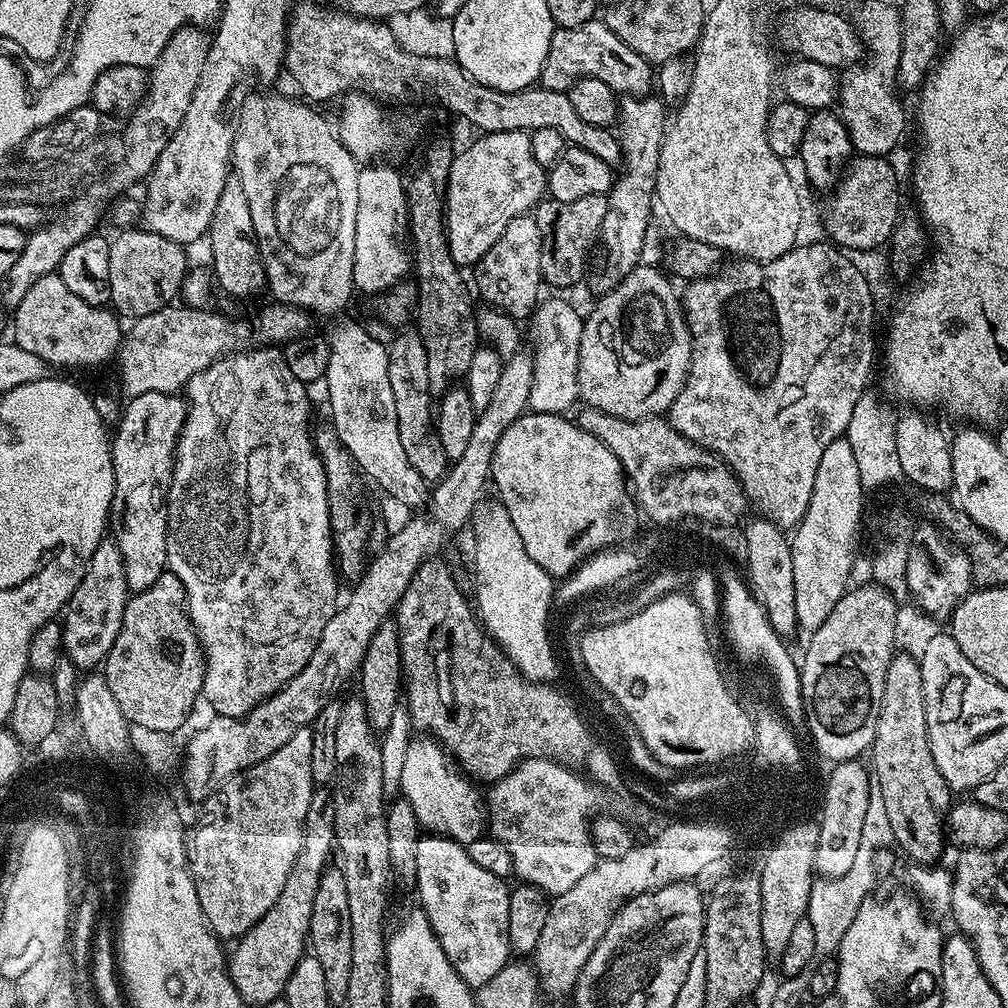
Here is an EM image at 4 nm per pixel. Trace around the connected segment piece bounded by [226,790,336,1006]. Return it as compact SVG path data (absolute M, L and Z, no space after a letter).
M313 791L304 819L302 850L298 850L298 858L294 858L294 866L290 866L290 875L286 877L286 886L282 886L278 902L270 906L268 913L250 931L239 937L237 944L240 945L230 952L230 959L226 964L228 975L245 1005L267 1006L283 997L286 982L290 974L294 974L294 966L298 966L298 962L306 955L310 914L314 914L314 897L318 894L322 874L333 859L335 847L334 802L331 791Z

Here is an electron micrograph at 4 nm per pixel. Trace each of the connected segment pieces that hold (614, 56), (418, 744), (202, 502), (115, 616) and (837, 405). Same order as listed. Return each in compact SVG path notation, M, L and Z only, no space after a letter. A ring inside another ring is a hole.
M598 18L587 20L580 26L557 28L552 34L550 50L547 52L546 62L540 72L541 87L554 91L567 91L572 82L582 76L594 77L598 74L604 78L628 80L630 78L630 52L626 45L608 28L604 21ZM604 66L608 72L604 72ZM610 72L618 72L622 76L608 76Z
M427 734L410 740L406 762L403 763L400 792L403 799L414 806L414 818L425 833L448 836L465 846L485 835L486 804L482 792L475 786L463 771L458 770L455 759L439 740Z
M260 346L257 352L241 351L239 354L225 356L223 360L216 361L215 364L209 365L208 368L191 376L186 385L186 411L184 414L184 425L180 431L180 437L176 443L176 457L174 458L174 466L172 467L172 480L166 489L166 499L168 502L168 529L166 530L166 558L168 559L167 571L173 572L178 578L178 582L182 582L184 592L188 596L188 617L192 620L192 629L196 632L196 639L200 645L200 650L204 658L204 690L203 699L208 699L211 710L217 716L235 716L237 718L252 712L263 700L273 696L278 689L283 688L288 681L302 670L302 666L306 666L306 662L310 662L310 654L314 654L314 646L318 646L318 642L322 638L322 630L326 630L326 622L330 622L330 618L335 614L338 607L338 599L336 600L336 580L338 581L338 572L334 567L334 549L332 547L332 527L330 526L330 516L328 514L328 487L326 486L324 467L320 461L320 455L316 452L316 446L313 437L308 436L308 392L309 389L298 378L294 378L294 374L290 374L290 366L286 366L286 358L283 351L276 346Z
M105 538L98 542L94 554L84 571L82 582L70 594L62 613L64 629L63 655L77 670L96 670L110 654L118 630L122 630L122 614L128 605L130 589L126 582L126 570L122 566L122 550L118 550L115 539Z
M828 242L805 248L791 248L786 254L767 262L744 260L736 263L740 264L732 264L719 274L702 276L691 281L687 285L688 289L682 292L684 321L688 323L688 332L692 335L692 364L688 367L688 376L681 392L674 398L666 413L666 419L690 443L719 457L731 469L747 499L753 505L756 503L767 519L785 530L792 530L800 523L810 506L810 496L814 494L814 476L818 474L818 462L822 459L822 453L826 446L830 446L830 442L845 435L855 403L862 398L864 392L869 391L868 379L872 376L872 363L876 360L878 304L872 295L869 279L854 266L852 259Z

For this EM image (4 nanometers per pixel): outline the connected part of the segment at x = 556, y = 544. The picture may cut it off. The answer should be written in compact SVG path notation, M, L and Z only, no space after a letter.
M533 411L519 416L498 438L490 477L494 488L496 484L495 495L506 514L510 514L518 538L522 538L526 554L553 578L569 577L593 553L627 541L637 531L638 517L633 493L626 487L624 468L615 454L594 434L587 433L571 419L564 419L568 418Z

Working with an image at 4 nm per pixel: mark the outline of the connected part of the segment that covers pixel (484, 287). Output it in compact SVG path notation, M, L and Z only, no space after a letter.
M525 214L510 218L506 230L498 234L498 242L482 254L474 266L476 288L485 305L513 318L531 317L542 293L542 234L538 230L535 215Z

